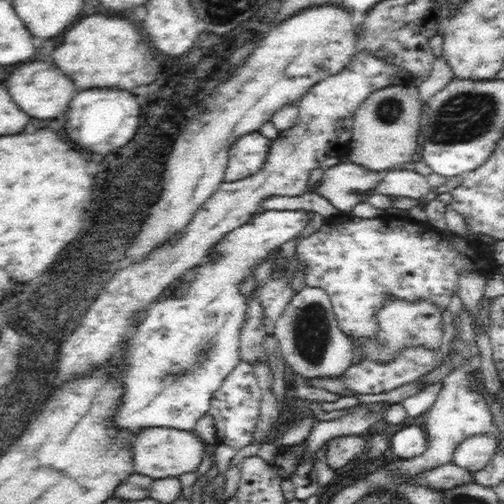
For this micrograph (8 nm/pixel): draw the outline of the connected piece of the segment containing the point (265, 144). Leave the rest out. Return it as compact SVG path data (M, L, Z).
M259 131L238 138L229 148L224 181L236 182L256 174L266 164L270 146L272 139L263 136Z

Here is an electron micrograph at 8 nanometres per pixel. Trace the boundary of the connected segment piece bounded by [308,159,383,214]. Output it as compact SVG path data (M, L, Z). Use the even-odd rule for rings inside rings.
M342 159L324 170L318 186L308 186L308 191L327 198L341 214L350 214L356 204L372 194L373 188L382 182L382 178L380 172Z

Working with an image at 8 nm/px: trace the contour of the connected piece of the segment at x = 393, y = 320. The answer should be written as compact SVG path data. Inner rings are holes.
M388 300L384 308L374 314L378 320L378 332L370 340L356 340L353 346L354 365L363 359L374 361L374 363L390 363L398 352L411 347L424 347L424 349L441 350L442 348L442 314L441 309L431 304L428 300L406 301Z

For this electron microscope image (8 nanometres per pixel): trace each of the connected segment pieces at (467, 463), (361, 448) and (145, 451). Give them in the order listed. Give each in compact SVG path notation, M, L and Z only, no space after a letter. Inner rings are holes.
M493 433L472 436L458 446L451 463L473 473L483 469L498 450L499 440Z
M363 436L334 438L328 441L329 449L325 454L326 464L332 470L340 470L342 466L365 456L365 440Z
M147 428L136 434L132 440L133 467L136 473L149 476L151 479L179 477L185 472L197 470L205 456L206 444L193 432L176 428Z

